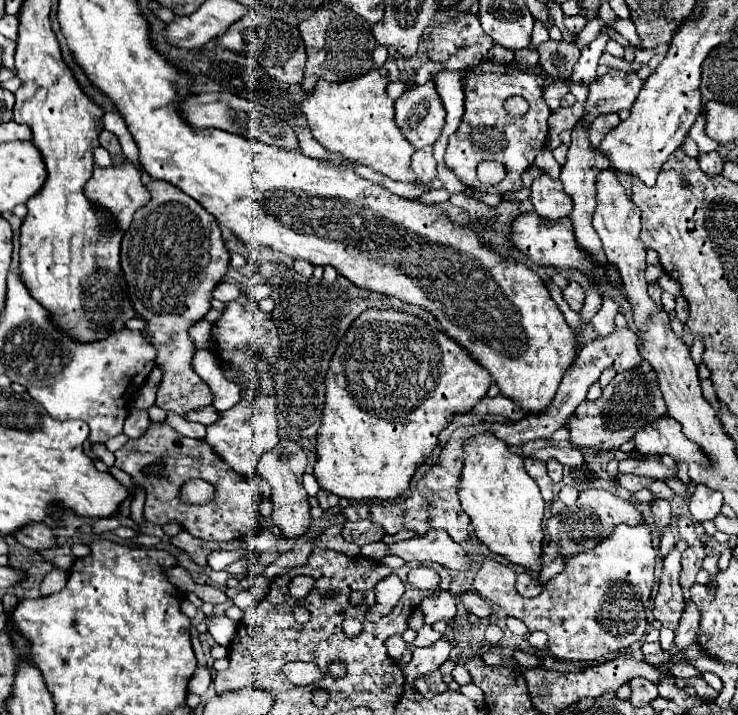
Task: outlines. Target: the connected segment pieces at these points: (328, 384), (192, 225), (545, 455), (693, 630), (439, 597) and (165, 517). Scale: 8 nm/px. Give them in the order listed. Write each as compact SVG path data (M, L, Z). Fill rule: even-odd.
M377 308L365 310L349 326L345 336L341 338L341 342L339 342L339 346L331 358L329 374L325 376L325 408L323 408L323 422L321 422L321 428L317 432L319 456L315 462L313 476L317 478L319 486L325 492L337 494L339 498L347 498L347 500L381 500L381 502L387 502L387 500L395 500L395 498L403 496L403 492L409 486L411 476L415 474L419 464L423 464L431 456L435 446L439 444L437 436L449 424L451 416L457 412L469 412L487 394L489 386L491 386L491 376L487 374L487 370L475 358L471 358L471 354L465 348L461 348L459 342L449 338L443 330L433 328L423 318L411 316L407 312L399 312L399 310L391 310L391 308L387 308L387 310L377 310Z
M151 180L147 188L151 192L151 200L135 212L133 222L121 240L121 268L125 272L129 296L133 300L137 314L147 318L149 322L143 334L157 348L157 364L165 368L155 404L163 410L173 410L185 416L187 410L195 410L199 406L207 406L213 402L209 386L191 368L191 356L195 352L195 346L187 336L187 328L199 322L211 308L211 290L227 274L229 252L225 250L225 240L221 236L217 220L197 200L183 194L181 190L177 190L177 186L165 180Z
M543 448L543 450L535 452L533 458L543 460L543 462L547 462L549 458L555 458L555 460L559 460L561 464L571 466L571 468L581 468L581 466L585 464L583 454L581 454L579 450L573 450L573 448L569 448L569 450L561 450L561 448Z
M687 602L685 606L685 612L681 616L681 622L679 622L679 628L675 632L675 640L673 644L681 650L685 649L690 644L696 642L697 632L699 632L699 610L693 606L693 602Z
M433 592L429 598L425 598L421 602L421 610L423 610L423 616L425 616L425 624L433 624L437 620L445 620L445 622L451 622L457 614L457 608L455 608L455 598L451 592Z
M151 422L147 432L137 440L127 440L123 448L115 452L115 466L133 478L135 486L143 486L147 502L143 516L145 520L163 526L165 522L179 522L187 532L203 540L235 540L251 536L259 530L261 514L259 494L253 480L237 474L227 462L221 462L213 448L205 440L191 440L175 432L167 422ZM189 478L203 478L217 488L217 498L205 506L187 506L179 500L179 488Z

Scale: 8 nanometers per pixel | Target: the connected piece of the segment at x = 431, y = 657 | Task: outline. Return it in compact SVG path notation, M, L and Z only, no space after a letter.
M443 638L427 648L413 648L413 660L403 670L407 682L415 682L435 672L449 658L449 652L451 652L451 644Z

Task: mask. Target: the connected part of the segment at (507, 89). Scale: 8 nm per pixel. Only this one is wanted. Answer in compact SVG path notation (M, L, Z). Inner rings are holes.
M485 60L481 62L481 66L473 66L473 70L465 72L463 76L465 114L457 132L449 136L449 146L445 152L447 168L451 168L463 184L471 188L479 188L483 192L491 192L491 194L523 188L521 172L535 162L535 156L545 148L545 140L549 134L547 118L551 116L551 110L543 98L543 90L549 84L549 80L551 78L541 70L539 64L529 70L519 70L517 64L497 64L497 62ZM513 94L523 96L529 102L527 116L511 118L505 112L503 102ZM483 160L503 162L509 170L507 178L501 180L497 186L483 186L475 174L477 164Z

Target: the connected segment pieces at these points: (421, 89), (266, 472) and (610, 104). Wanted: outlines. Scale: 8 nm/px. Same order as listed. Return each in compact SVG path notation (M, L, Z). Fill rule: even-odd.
M433 82L415 86L395 100L395 124L417 150L431 146L445 126L445 108Z
M281 438L275 448L265 452L259 458L259 476L271 484L271 502L273 502L273 524L277 524L283 532L283 536L301 536L309 530L311 518L309 518L309 502L307 492L303 488L301 476L305 474L307 456L303 448L289 438Z
M609 70L589 86L587 102L597 102L597 114L630 109L637 99L643 81L636 73Z

